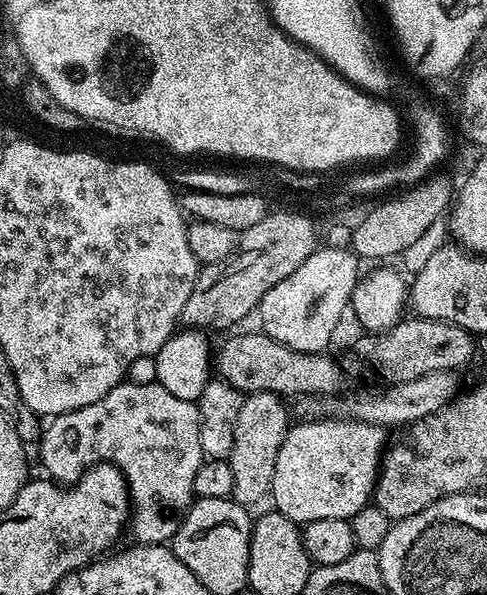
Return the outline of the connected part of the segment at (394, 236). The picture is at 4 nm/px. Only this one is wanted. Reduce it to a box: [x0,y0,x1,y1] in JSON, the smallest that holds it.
[349,175,456,262]

